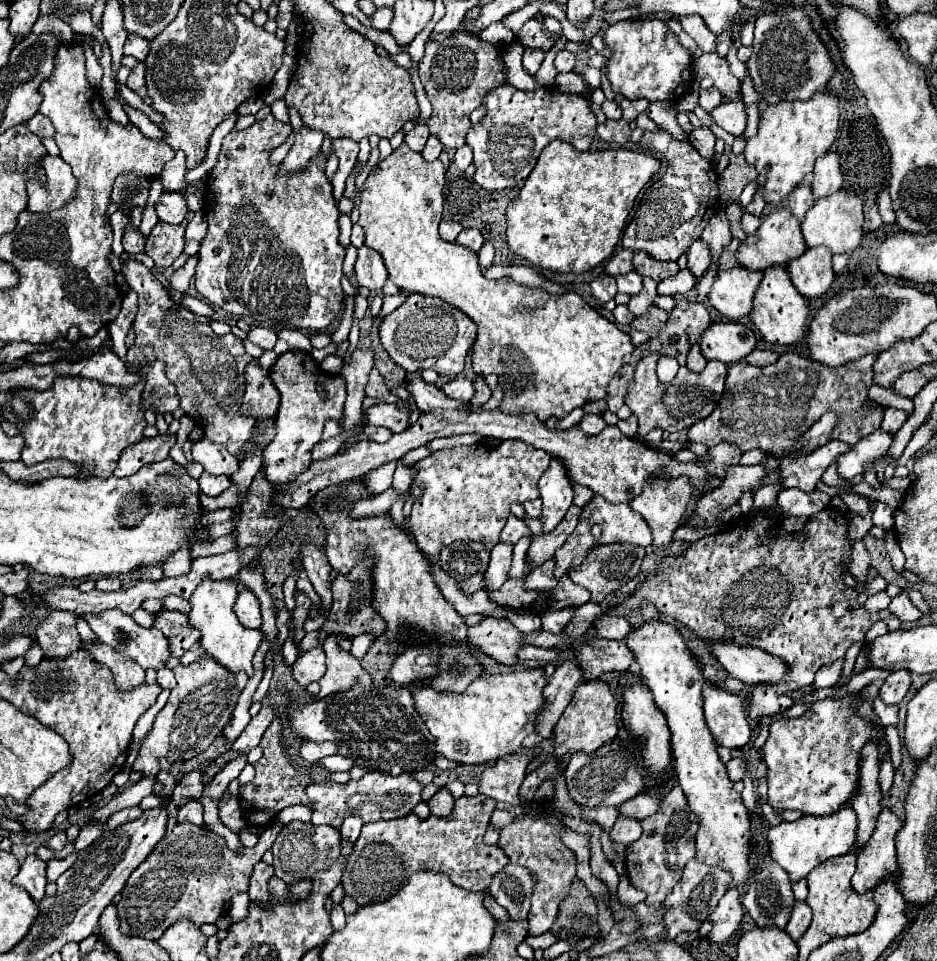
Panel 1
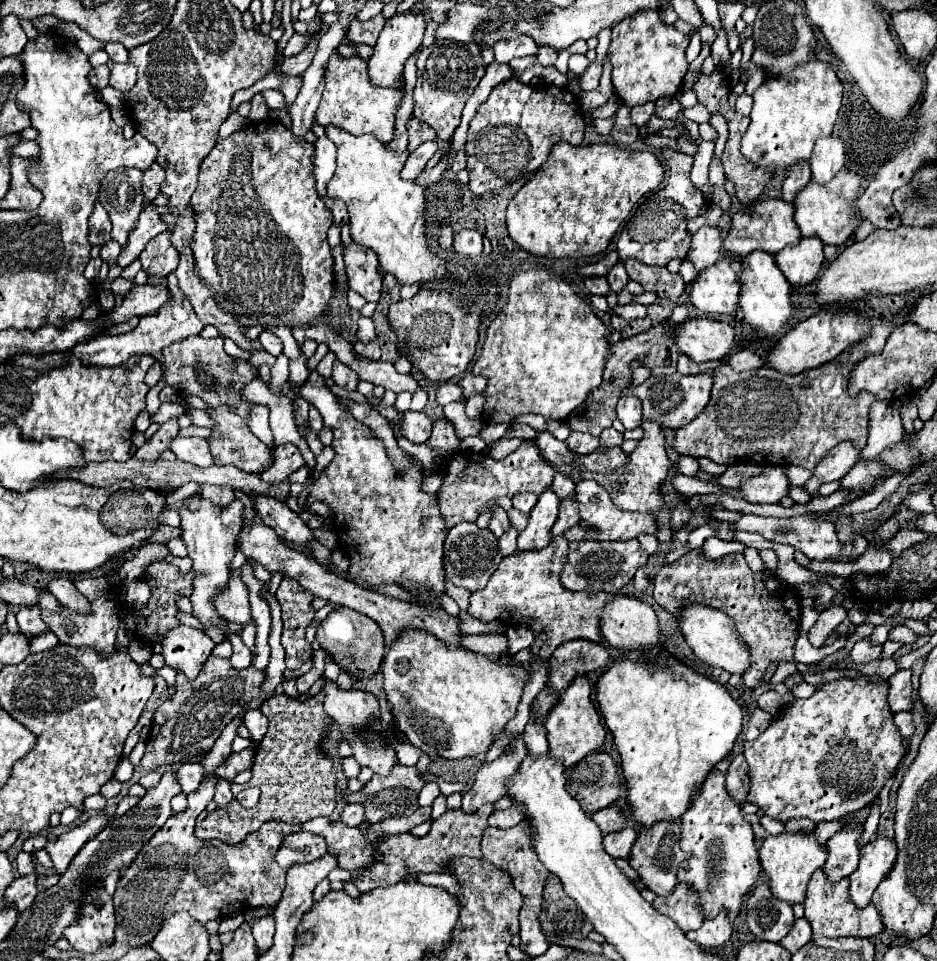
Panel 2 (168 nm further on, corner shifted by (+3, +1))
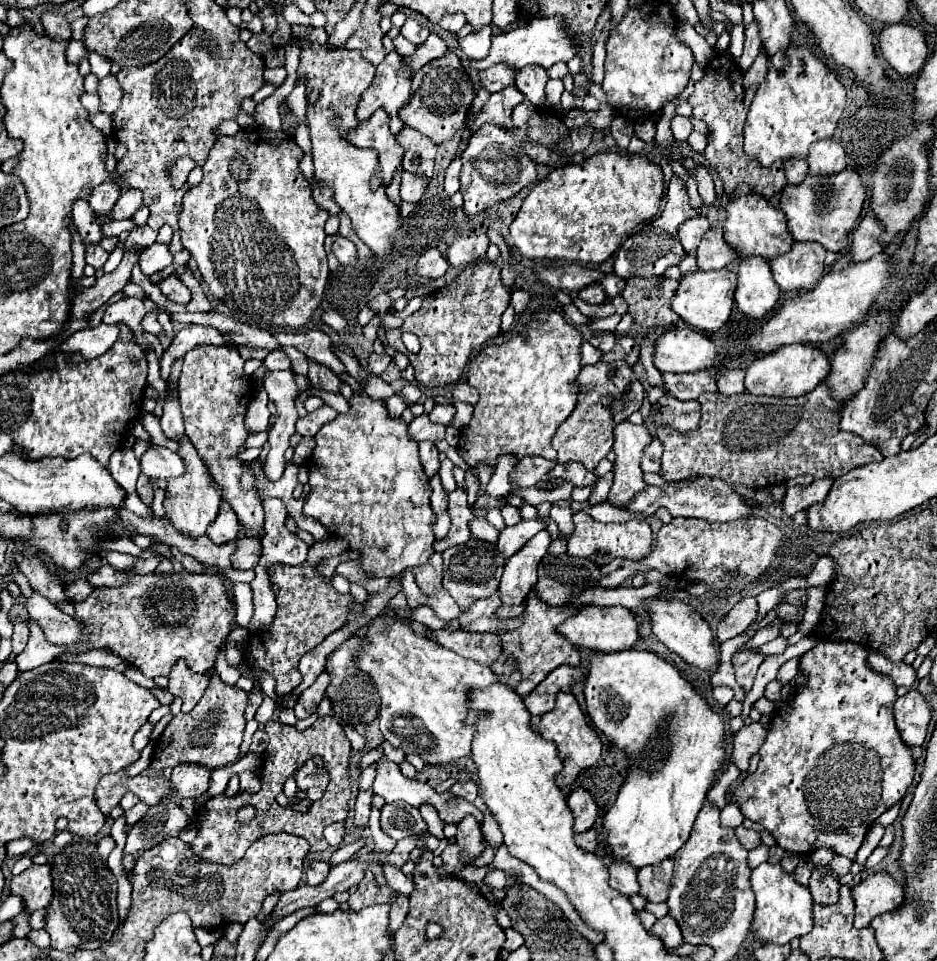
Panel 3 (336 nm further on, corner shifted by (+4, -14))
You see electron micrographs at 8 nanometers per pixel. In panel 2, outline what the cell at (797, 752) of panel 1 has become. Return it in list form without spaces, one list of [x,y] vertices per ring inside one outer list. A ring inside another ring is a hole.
[[[859,676],[839,678],[833,682],[817,684],[817,690],[807,700],[797,700],[771,720],[769,728],[751,742],[745,742],[745,760],[749,764],[749,796],[751,804],[757,804],[767,816],[781,820],[783,824],[791,818],[809,818],[815,824],[821,820],[833,822],[851,812],[869,806],[893,776],[895,768],[905,756],[903,736],[893,724],[893,712],[887,706],[889,684],[881,676]],[[797,746],[799,756],[783,762],[783,752]]]

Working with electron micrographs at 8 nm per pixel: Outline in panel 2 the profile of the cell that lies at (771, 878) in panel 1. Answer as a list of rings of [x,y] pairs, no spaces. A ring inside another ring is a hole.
[[[767,882],[757,886],[747,898],[747,926],[757,940],[781,942],[793,928],[793,910],[787,904],[779,904]]]

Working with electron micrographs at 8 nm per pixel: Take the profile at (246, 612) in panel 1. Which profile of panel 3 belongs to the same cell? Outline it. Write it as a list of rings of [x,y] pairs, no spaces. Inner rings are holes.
[[[190,571],[134,575],[122,587],[96,587],[84,603],[76,603],[74,617],[88,625],[88,641],[74,647],[56,647],[48,643],[42,629],[30,621],[30,641],[26,649],[14,657],[14,663],[18,665],[18,671],[28,671],[52,661],[60,653],[110,649],[150,679],[156,675],[168,675],[170,667],[180,657],[188,661],[192,671],[202,673],[212,669],[218,645],[232,631],[234,615],[234,603],[222,581],[214,575],[196,575]]]

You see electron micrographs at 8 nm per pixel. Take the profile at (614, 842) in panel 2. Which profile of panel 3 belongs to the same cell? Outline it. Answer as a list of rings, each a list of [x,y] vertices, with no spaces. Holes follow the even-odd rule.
[[[612,861],[608,871],[610,871],[610,887],[618,889],[620,893],[624,893],[628,897],[640,891],[638,881],[636,881],[636,869],[630,863]]]

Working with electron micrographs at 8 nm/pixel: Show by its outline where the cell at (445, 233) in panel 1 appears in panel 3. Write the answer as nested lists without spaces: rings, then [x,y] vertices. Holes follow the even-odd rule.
[[[428,249],[424,255],[418,257],[418,273],[424,277],[442,277],[448,269],[446,257],[438,249]]]

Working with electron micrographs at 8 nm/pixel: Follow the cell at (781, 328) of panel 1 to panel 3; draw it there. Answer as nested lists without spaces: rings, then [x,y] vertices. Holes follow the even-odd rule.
[[[756,255],[742,259],[734,293],[738,311],[748,319],[762,321],[776,307],[778,299],[780,287],[772,279],[768,261]]]

